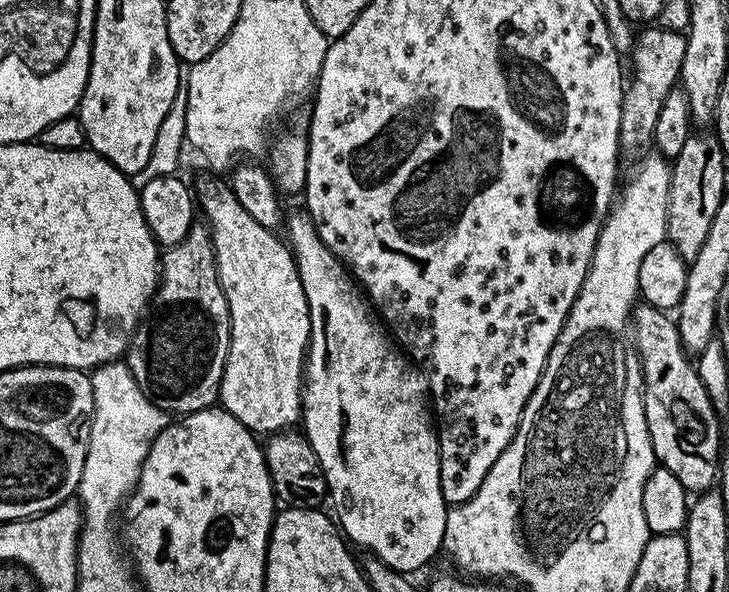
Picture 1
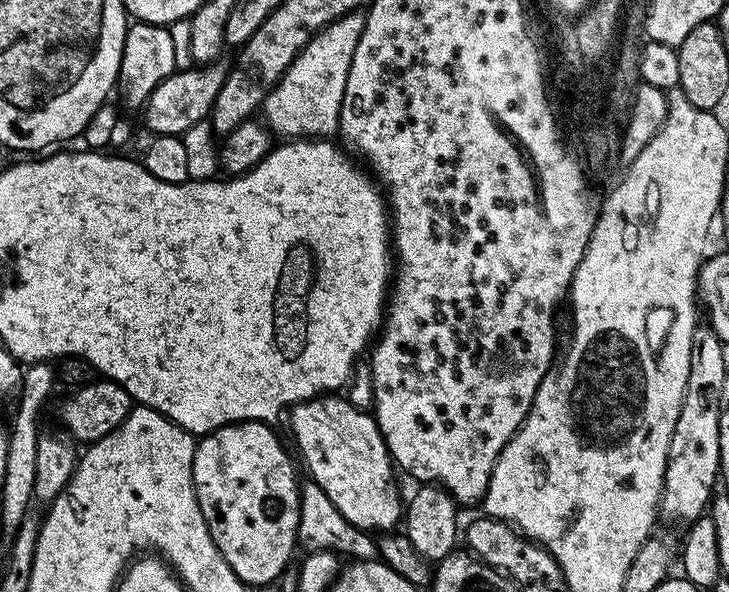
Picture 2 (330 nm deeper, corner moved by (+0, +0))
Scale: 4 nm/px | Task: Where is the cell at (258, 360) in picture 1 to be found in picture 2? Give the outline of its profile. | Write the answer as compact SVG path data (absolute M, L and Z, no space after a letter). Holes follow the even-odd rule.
M325 394L313 396L310 400L303 400L300 404L292 405L292 436L296 439L296 448L308 467L307 475L322 490L326 490L326 498L342 510L342 518L346 518L354 527L373 534L387 533L395 529L402 520L402 500L392 485L394 461L388 452L386 442L376 425L375 415L355 408L350 401L340 394Z

